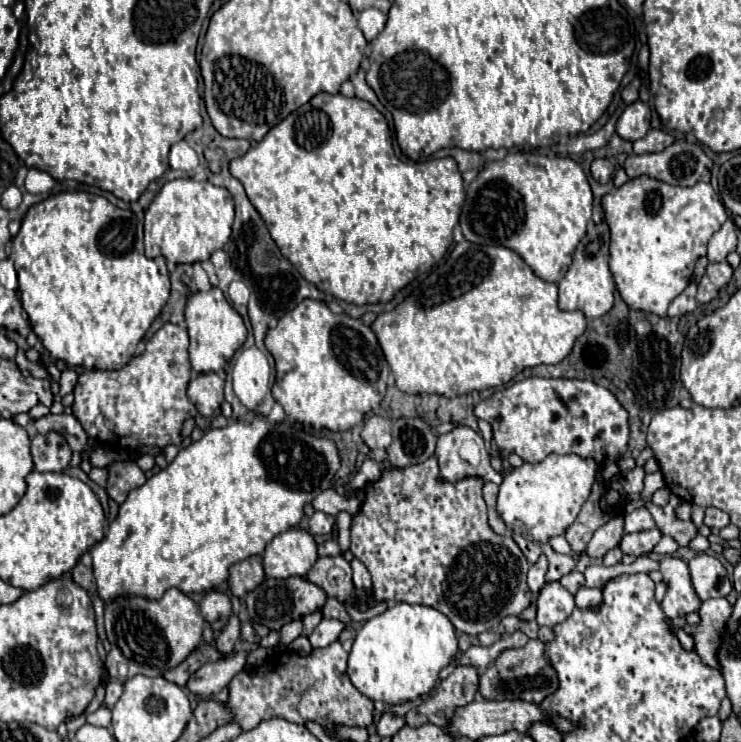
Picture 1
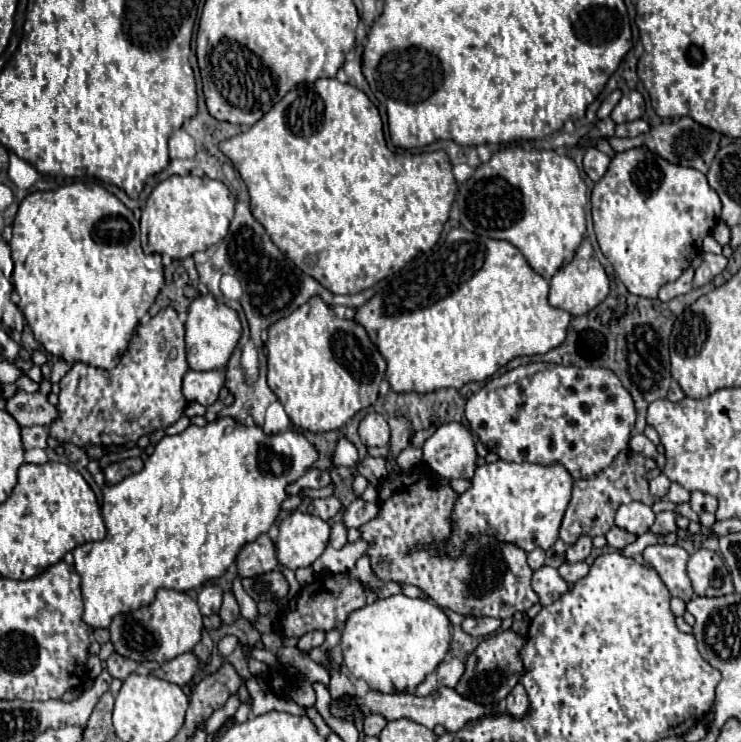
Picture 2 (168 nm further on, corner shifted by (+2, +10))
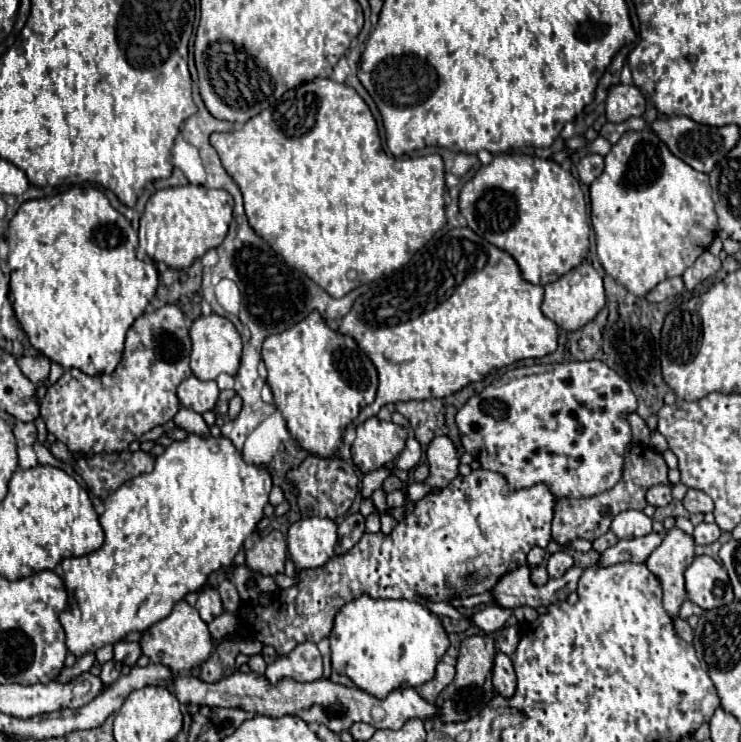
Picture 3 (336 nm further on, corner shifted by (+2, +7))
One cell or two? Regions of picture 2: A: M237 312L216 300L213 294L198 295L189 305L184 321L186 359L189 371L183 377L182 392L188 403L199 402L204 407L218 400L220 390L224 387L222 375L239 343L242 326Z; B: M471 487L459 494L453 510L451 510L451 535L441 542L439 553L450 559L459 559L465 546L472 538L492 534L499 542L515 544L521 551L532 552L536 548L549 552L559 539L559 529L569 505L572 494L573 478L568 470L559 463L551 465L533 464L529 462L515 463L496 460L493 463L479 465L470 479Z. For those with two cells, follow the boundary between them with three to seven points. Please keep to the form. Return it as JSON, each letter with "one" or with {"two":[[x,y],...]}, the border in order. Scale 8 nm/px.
{"A":{"two":[[189,369],[206,370],[222,370]]},"B":"one"}

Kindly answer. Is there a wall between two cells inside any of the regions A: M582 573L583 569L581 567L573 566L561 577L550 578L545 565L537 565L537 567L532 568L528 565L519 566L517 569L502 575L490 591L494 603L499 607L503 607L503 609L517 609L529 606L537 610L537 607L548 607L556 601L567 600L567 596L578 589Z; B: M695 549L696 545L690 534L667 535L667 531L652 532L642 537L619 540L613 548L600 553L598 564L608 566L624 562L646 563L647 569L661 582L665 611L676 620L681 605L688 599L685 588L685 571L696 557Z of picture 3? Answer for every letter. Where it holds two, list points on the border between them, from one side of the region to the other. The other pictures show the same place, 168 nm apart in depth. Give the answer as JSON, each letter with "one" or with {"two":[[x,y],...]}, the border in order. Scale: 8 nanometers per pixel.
{"A":{"two":[[530,568],[529,578],[534,584],[541,585],[550,578]]},"B":{"two":[[666,534],[645,559],[646,562]]}}

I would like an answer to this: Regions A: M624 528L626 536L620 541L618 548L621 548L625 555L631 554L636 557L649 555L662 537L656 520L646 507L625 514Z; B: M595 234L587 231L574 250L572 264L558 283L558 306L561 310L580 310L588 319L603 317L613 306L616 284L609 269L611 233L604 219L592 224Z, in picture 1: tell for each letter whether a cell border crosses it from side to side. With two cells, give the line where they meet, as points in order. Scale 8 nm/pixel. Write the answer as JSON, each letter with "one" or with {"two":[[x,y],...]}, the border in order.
{"A":{"two":[[656,526],[651,529],[626,533]]},"B":"one"}

